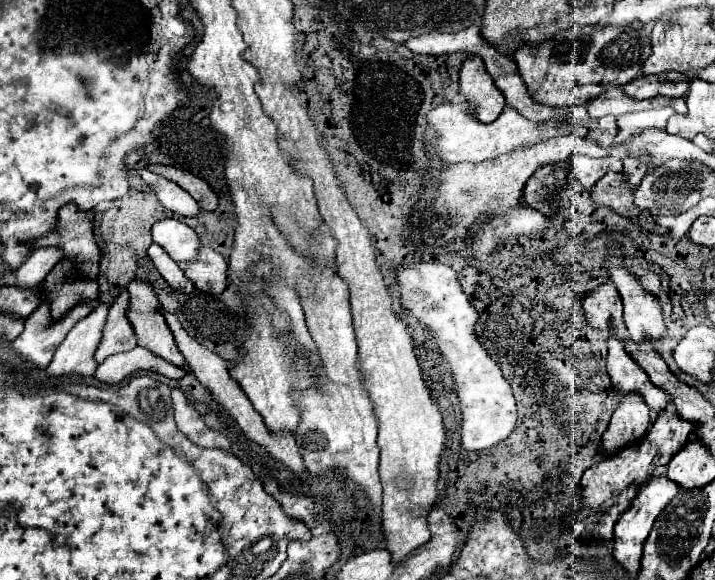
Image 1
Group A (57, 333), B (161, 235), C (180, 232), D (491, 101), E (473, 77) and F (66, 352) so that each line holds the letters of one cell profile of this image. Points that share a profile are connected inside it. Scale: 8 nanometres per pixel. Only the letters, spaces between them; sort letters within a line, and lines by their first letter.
A
B C
D E
F

